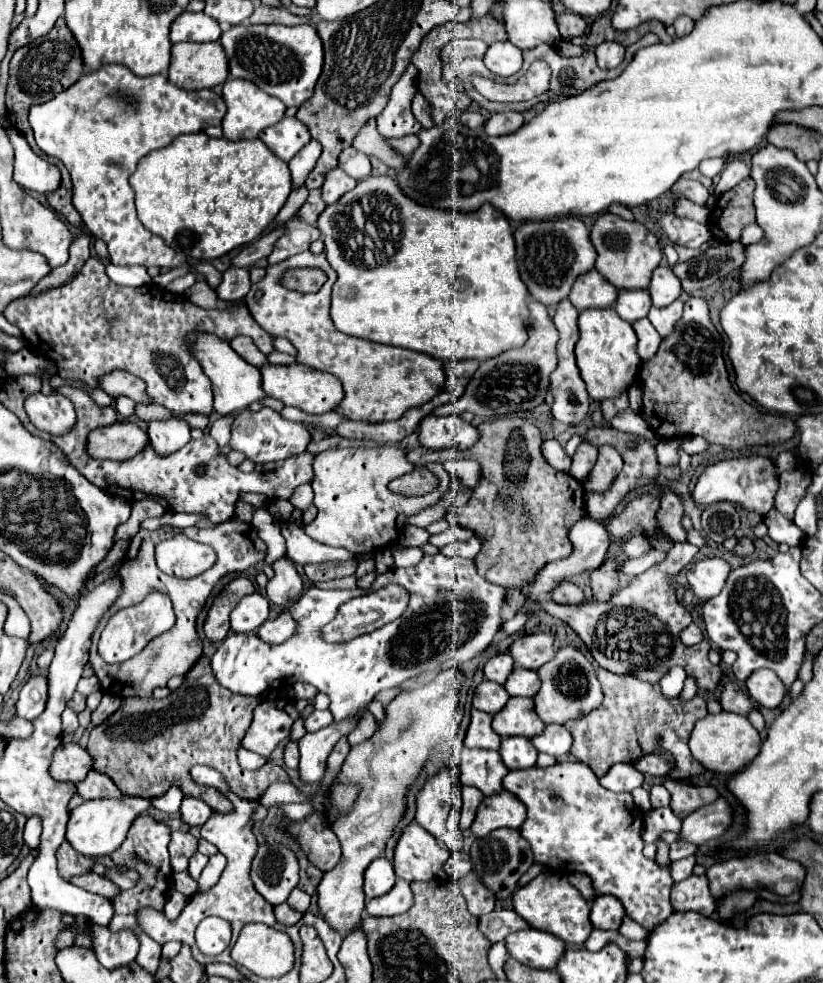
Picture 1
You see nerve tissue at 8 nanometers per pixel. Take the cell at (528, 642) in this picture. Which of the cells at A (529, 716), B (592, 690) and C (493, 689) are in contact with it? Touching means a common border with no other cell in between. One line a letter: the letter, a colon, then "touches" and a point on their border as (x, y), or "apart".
A: apart
B: touches (548, 661)
C: apart

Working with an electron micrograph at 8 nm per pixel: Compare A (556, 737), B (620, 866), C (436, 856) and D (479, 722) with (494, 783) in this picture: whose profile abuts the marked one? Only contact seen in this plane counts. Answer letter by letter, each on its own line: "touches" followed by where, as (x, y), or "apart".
A: apart
B: touches (503, 780)
C: apart
D: touches (480, 748)

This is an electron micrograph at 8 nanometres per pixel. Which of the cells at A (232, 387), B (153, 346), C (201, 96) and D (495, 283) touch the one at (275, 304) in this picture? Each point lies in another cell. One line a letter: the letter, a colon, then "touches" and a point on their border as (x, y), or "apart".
A: apart
B: touches (254, 320)
C: apart
D: touches (361, 337)

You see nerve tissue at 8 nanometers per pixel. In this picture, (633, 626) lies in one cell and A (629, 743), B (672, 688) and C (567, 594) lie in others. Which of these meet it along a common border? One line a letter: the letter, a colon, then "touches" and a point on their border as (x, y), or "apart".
A: touches (627, 673)
B: touches (674, 666)
C: touches (565, 602)

